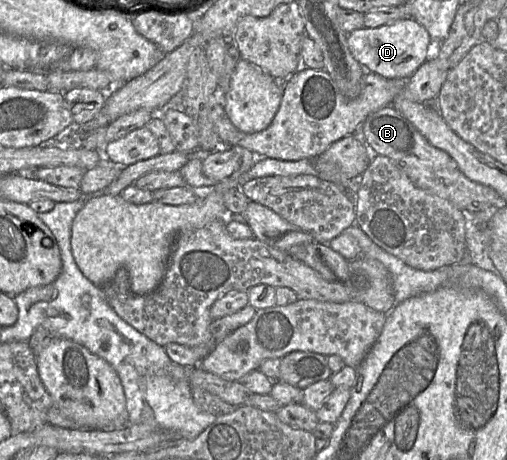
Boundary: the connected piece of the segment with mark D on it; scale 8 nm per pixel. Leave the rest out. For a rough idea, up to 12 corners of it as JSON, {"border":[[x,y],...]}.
{"border":[[411,17],[354,30],[366,72],[408,80],[433,51]]}

